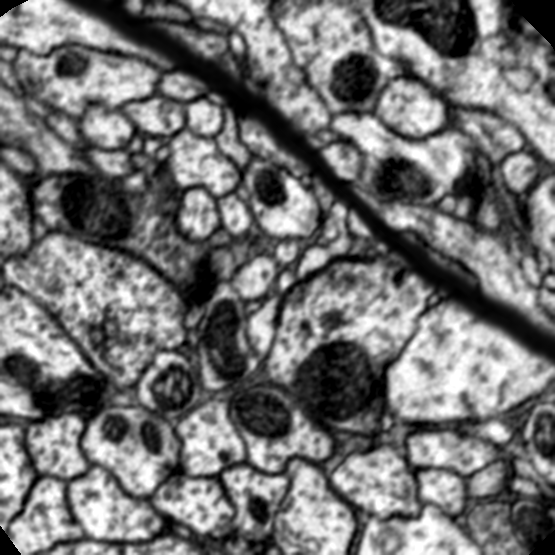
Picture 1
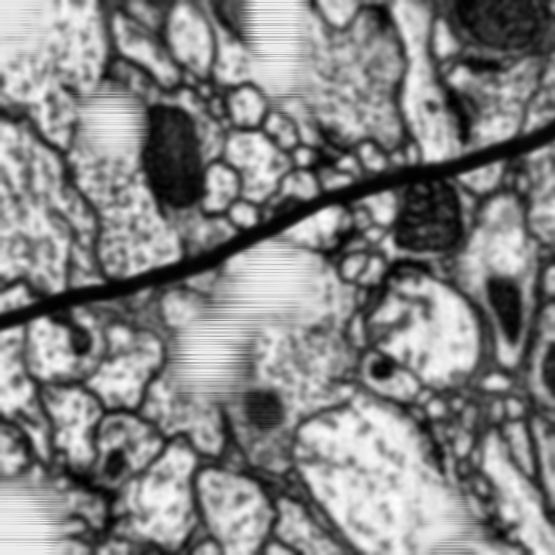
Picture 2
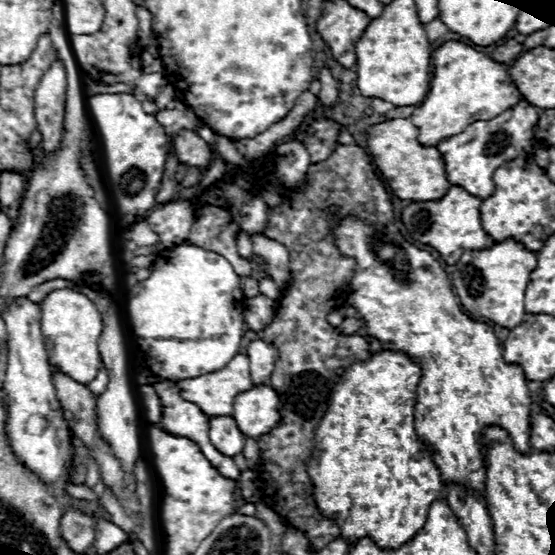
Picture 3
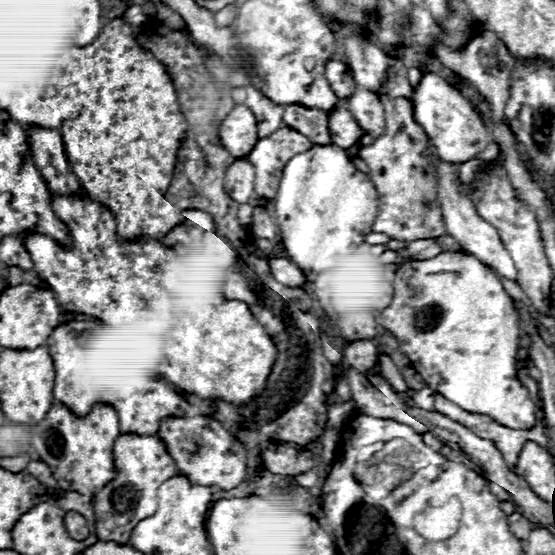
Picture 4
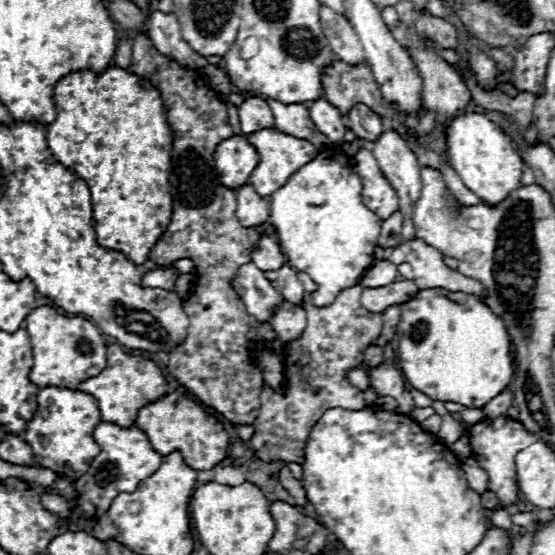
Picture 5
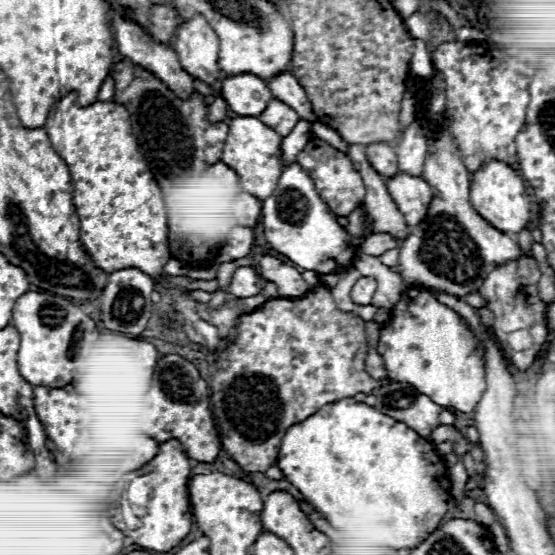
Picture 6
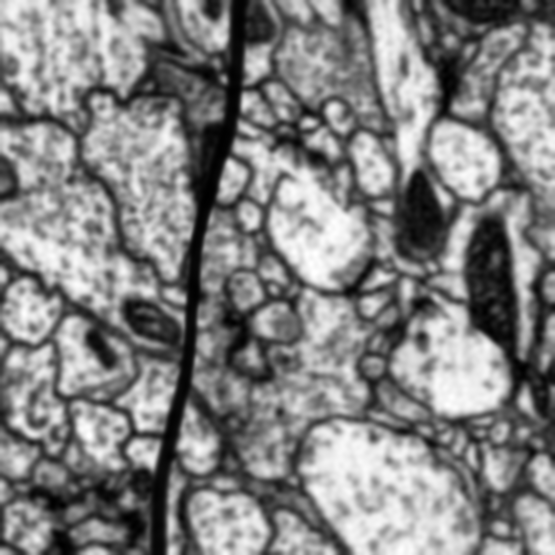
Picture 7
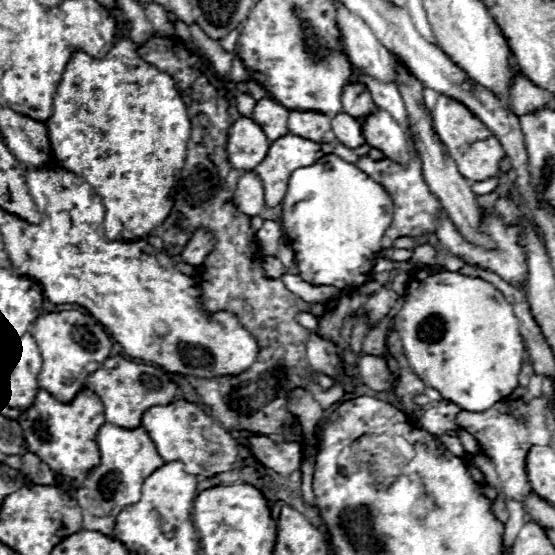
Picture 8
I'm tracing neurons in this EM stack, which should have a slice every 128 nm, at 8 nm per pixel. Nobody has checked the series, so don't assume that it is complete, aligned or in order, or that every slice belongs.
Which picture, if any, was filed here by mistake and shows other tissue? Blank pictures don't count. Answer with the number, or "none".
none

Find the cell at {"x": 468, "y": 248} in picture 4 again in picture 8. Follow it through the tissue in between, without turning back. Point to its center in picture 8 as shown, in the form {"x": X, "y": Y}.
{"x": 439, "y": 171}

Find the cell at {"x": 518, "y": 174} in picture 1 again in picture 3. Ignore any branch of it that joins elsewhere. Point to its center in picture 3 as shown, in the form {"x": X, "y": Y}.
{"x": 12, "y": 182}

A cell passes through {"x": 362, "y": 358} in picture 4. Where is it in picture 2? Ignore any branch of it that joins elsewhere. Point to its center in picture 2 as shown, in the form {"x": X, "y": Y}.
{"x": 379, "y": 375}

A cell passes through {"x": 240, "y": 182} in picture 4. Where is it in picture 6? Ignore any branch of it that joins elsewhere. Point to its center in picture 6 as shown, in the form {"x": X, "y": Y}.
{"x": 247, "y": 210}

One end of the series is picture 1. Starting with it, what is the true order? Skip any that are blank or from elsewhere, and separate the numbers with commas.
1, 6, 2, 7, 5, 3, 8, 4

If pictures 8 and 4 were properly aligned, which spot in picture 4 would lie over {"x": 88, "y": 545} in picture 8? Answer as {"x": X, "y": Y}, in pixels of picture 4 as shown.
{"x": 100, "y": 554}

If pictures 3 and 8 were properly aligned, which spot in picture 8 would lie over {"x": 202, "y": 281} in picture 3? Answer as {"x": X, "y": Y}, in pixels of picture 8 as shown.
{"x": 329, "y": 257}

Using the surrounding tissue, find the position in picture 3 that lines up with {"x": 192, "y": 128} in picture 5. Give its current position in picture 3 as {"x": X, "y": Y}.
{"x": 298, "y": 448}

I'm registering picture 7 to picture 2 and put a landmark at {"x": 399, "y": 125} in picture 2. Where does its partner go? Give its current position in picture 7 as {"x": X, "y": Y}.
{"x": 372, "y": 97}

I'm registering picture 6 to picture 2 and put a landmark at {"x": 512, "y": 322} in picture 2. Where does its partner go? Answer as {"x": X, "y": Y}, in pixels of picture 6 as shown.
{"x": 528, "y": 349}

